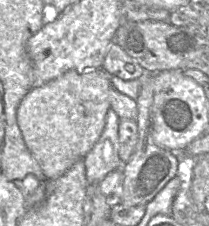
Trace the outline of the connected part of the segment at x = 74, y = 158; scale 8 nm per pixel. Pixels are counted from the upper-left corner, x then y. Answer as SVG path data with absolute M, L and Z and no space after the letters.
M103 69L93 70L70 70L62 76L44 84L43 86L33 87L22 99L17 109L17 121L21 129L25 143L34 159L39 163L44 174L51 179L56 179L66 173L78 160L84 159L86 155L93 149L100 139L106 125L106 118L111 109L110 88L112 87L111 76Z

